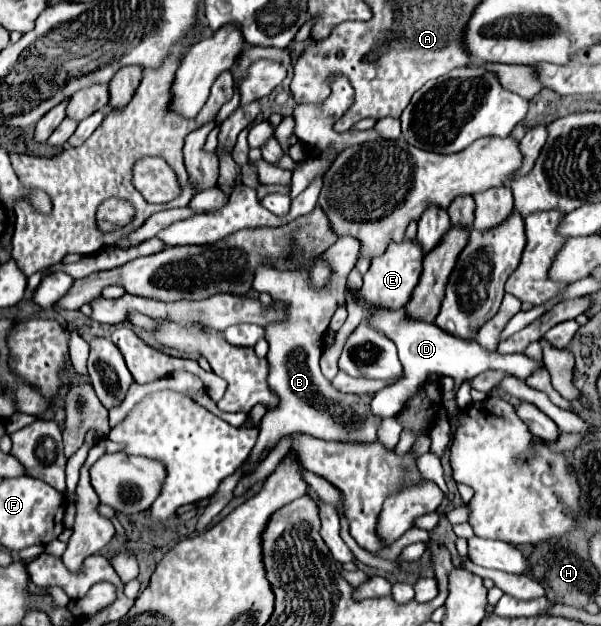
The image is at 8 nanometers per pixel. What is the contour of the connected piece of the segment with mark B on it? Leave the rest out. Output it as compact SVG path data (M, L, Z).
M351 236L339 238L329 250L321 254L323 262L331 266L331 286L327 290L311 290L307 286L307 274L303 270L279 270L261 266L255 272L253 288L257 292L271 294L273 302L281 302L287 308L287 318L283 322L271 322L265 328L265 340L269 342L267 364L269 376L267 382L271 390L279 398L279 406L269 410L259 426L259 438L251 452L249 464L243 466L243 472L259 458L263 448L273 448L281 436L291 432L309 434L321 440L357 440L357 442L375 442L379 418L375 418L369 410L369 396L355 396L355 394L341 394L337 392L329 380L319 370L319 358L325 348L323 338L327 334L331 316L335 314L337 306L345 304L345 280L353 270L359 256L359 242Z

